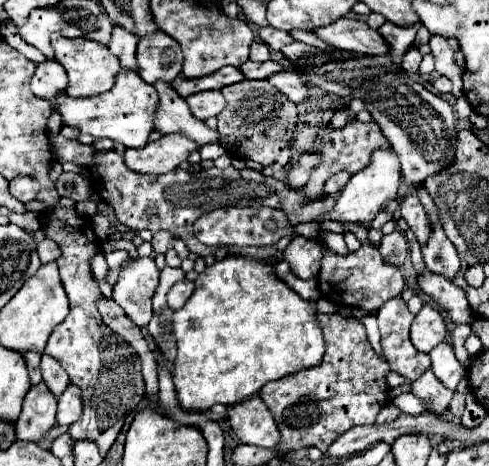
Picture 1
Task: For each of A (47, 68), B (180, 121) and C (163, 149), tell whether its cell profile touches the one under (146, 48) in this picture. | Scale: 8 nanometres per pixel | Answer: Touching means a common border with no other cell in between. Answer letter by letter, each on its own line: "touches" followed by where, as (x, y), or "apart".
A: apart
B: touches (162, 81)
C: apart

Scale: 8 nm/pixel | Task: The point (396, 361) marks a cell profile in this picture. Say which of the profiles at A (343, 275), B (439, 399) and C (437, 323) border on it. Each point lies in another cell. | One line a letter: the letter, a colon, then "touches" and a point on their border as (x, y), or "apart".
A: touches (385, 301)
B: touches (420, 376)
C: touches (412, 342)

